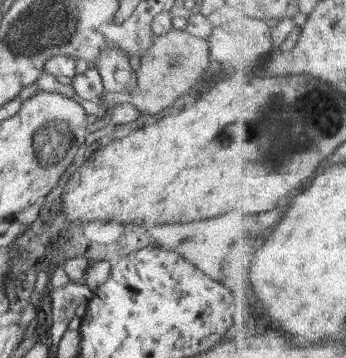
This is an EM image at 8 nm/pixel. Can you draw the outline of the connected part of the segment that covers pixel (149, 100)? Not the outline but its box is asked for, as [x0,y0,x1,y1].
[104,29,209,116]

